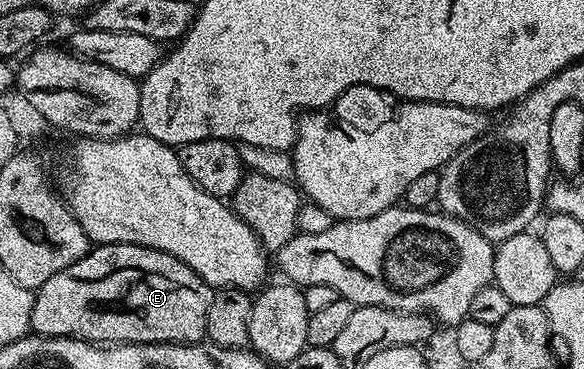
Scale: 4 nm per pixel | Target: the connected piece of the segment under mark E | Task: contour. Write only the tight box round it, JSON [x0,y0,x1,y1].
[30,242,213,346]

